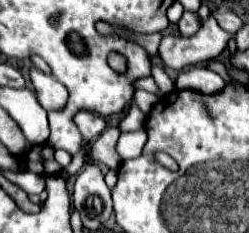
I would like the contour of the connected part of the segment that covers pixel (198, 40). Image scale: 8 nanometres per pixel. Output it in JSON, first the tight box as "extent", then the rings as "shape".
{"extent":[158,16,230,70],"shape":[[[210,16],[202,22],[200,30],[186,38],[180,35],[163,36],[158,54],[166,68],[182,70],[186,66],[216,58],[228,44],[230,34],[224,32]]]}

